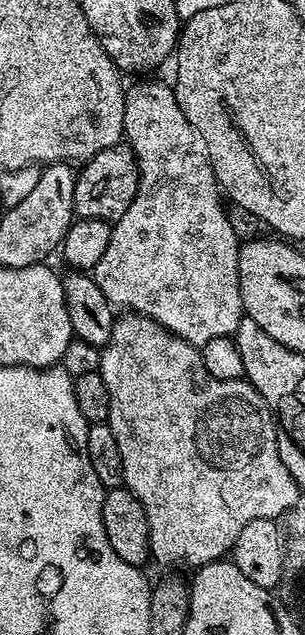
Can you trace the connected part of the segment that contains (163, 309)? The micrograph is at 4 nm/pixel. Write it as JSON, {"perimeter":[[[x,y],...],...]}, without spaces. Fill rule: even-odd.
{"perimeter":[[[138,82],[135,86],[132,86],[132,84],[127,85],[122,133],[125,145],[130,147],[138,161],[138,187],[128,212],[124,212],[124,216],[120,216],[120,220],[113,223],[108,248],[105,249],[104,256],[101,256],[99,262],[92,269],[94,282],[100,284],[100,292],[104,292],[104,296],[108,296],[111,306],[122,312],[143,314],[145,318],[160,323],[170,334],[183,338],[186,342],[190,342],[199,348],[208,340],[233,336],[238,331],[238,326],[244,317],[242,301],[240,300],[240,280],[238,279],[238,248],[240,241],[236,234],[232,232],[231,225],[228,224],[224,198],[220,193],[218,177],[215,176],[210,163],[208,148],[204,148],[204,140],[198,135],[196,128],[192,128],[188,116],[184,116],[184,112],[174,95],[173,85],[166,83],[165,86],[162,82]]]}

